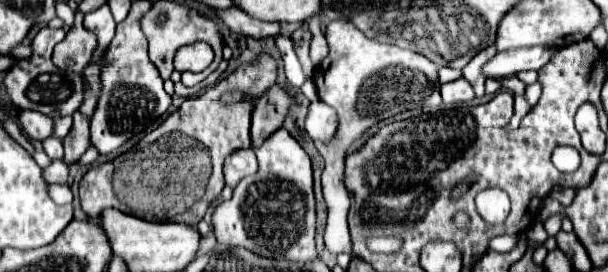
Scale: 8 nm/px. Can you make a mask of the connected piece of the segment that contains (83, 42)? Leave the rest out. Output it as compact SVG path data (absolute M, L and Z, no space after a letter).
M75 21L67 37L55 45L53 49L53 63L59 69L69 69L75 73L83 73L83 69L91 63L93 49L97 39L93 33L85 31L81 21Z

